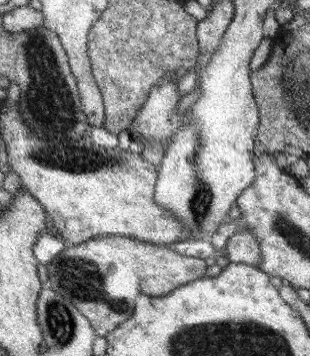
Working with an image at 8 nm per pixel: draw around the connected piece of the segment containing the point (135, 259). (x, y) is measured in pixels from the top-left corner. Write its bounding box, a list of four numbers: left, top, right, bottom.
[45,235,197,337]

